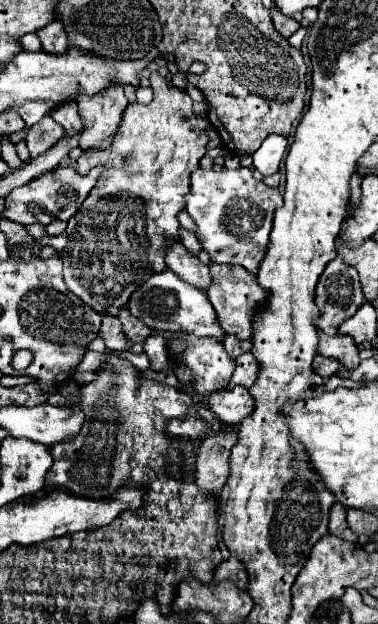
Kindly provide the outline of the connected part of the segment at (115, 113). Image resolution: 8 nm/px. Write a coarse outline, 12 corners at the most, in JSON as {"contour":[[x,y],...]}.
{"contour":[[121,85],[79,95],[79,147],[109,147],[129,101]]}

